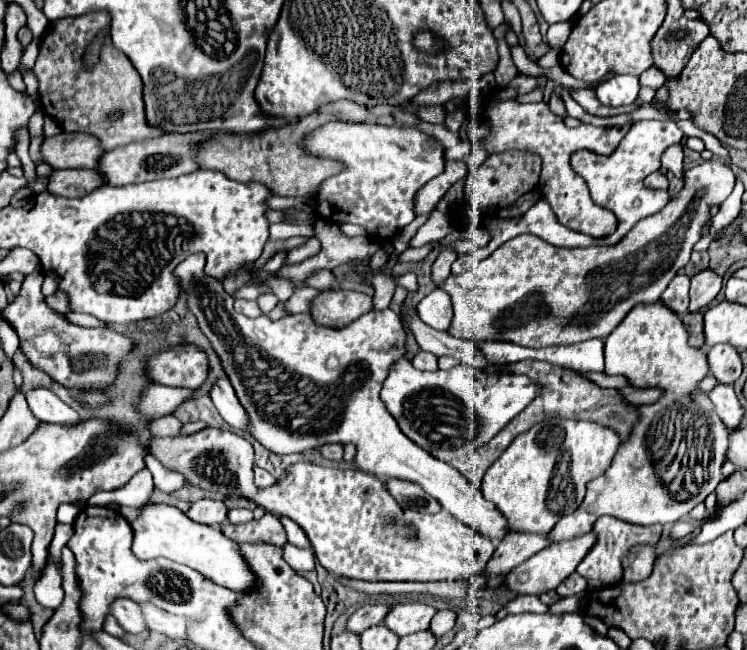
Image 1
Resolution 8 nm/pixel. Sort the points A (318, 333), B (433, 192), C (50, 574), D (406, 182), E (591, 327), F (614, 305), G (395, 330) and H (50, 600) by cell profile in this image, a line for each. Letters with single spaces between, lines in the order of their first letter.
A G
B
C H
D
E F

